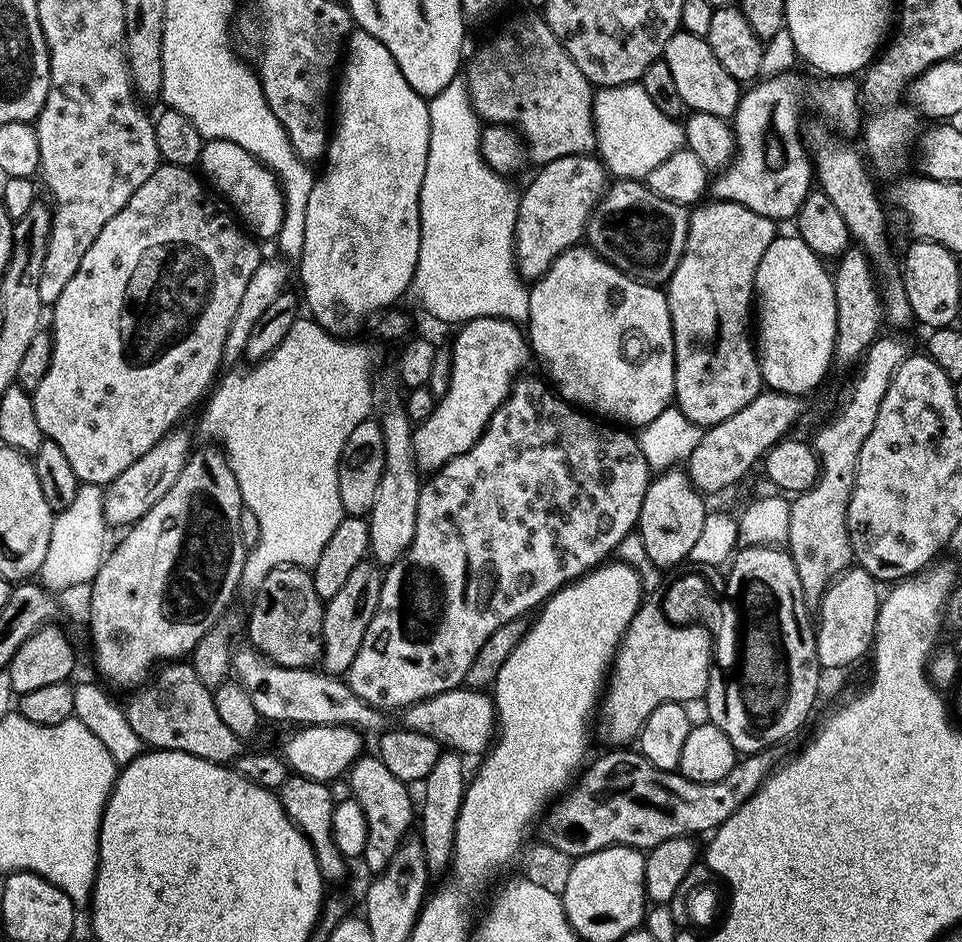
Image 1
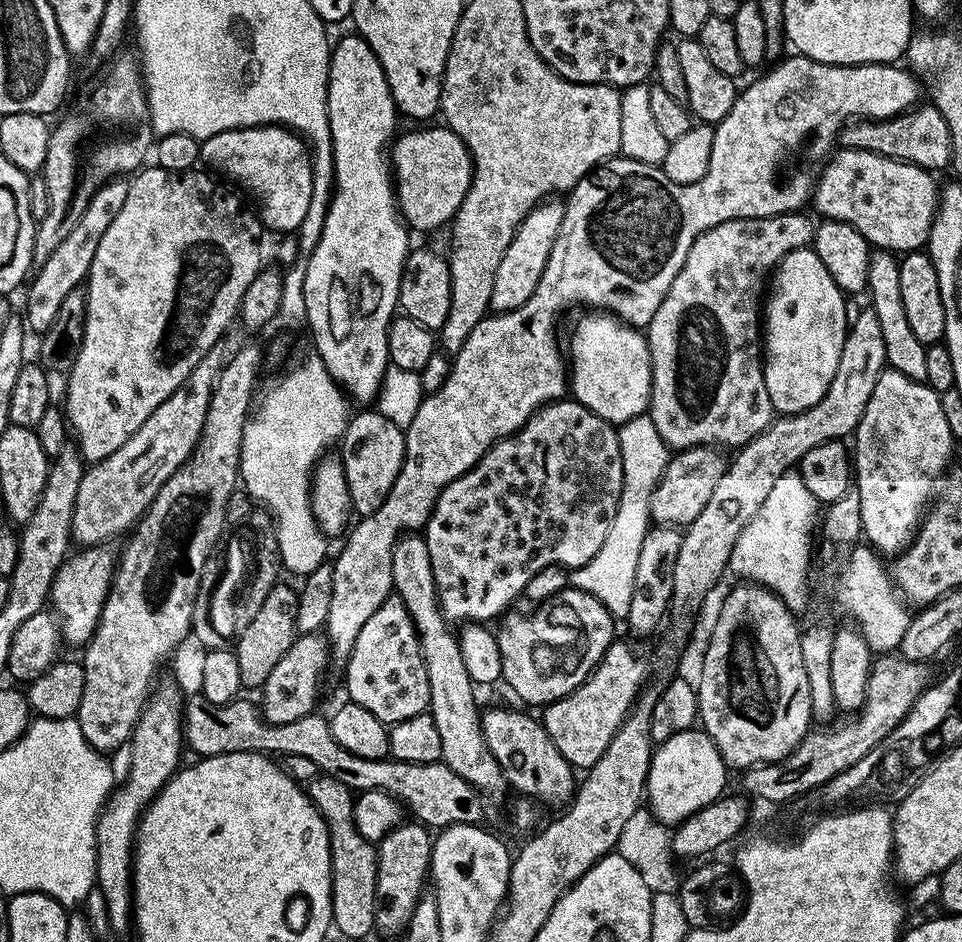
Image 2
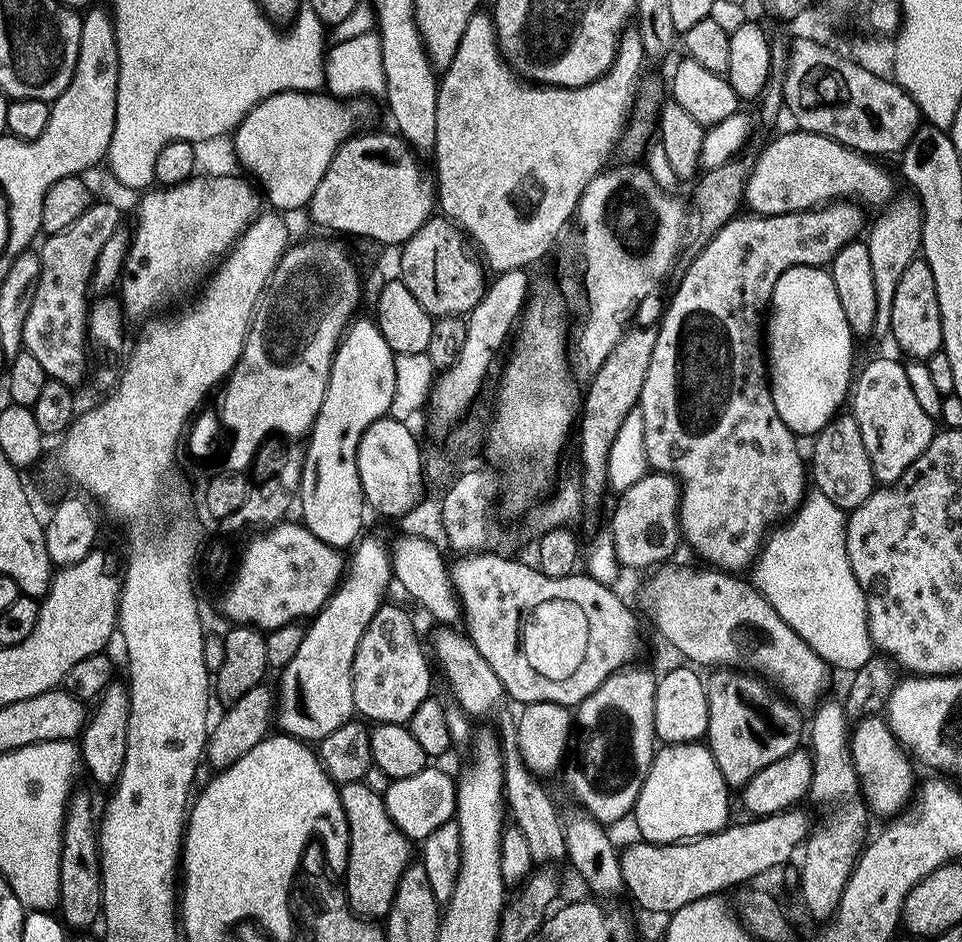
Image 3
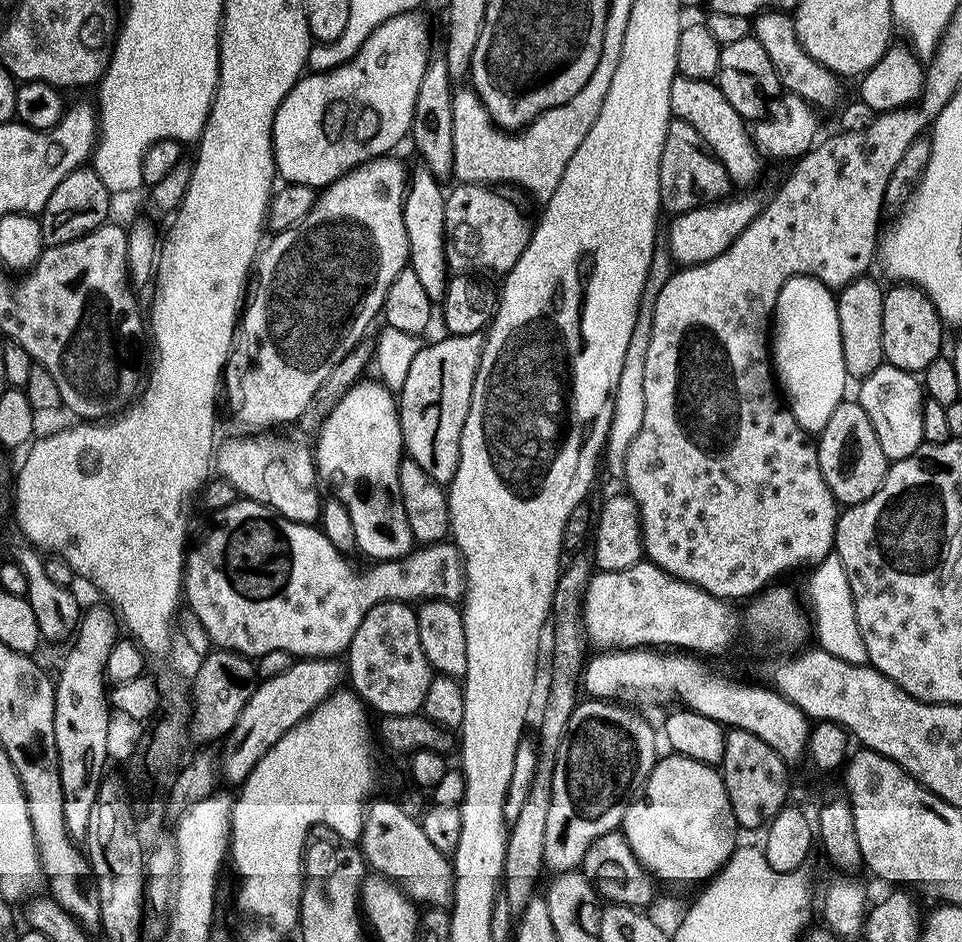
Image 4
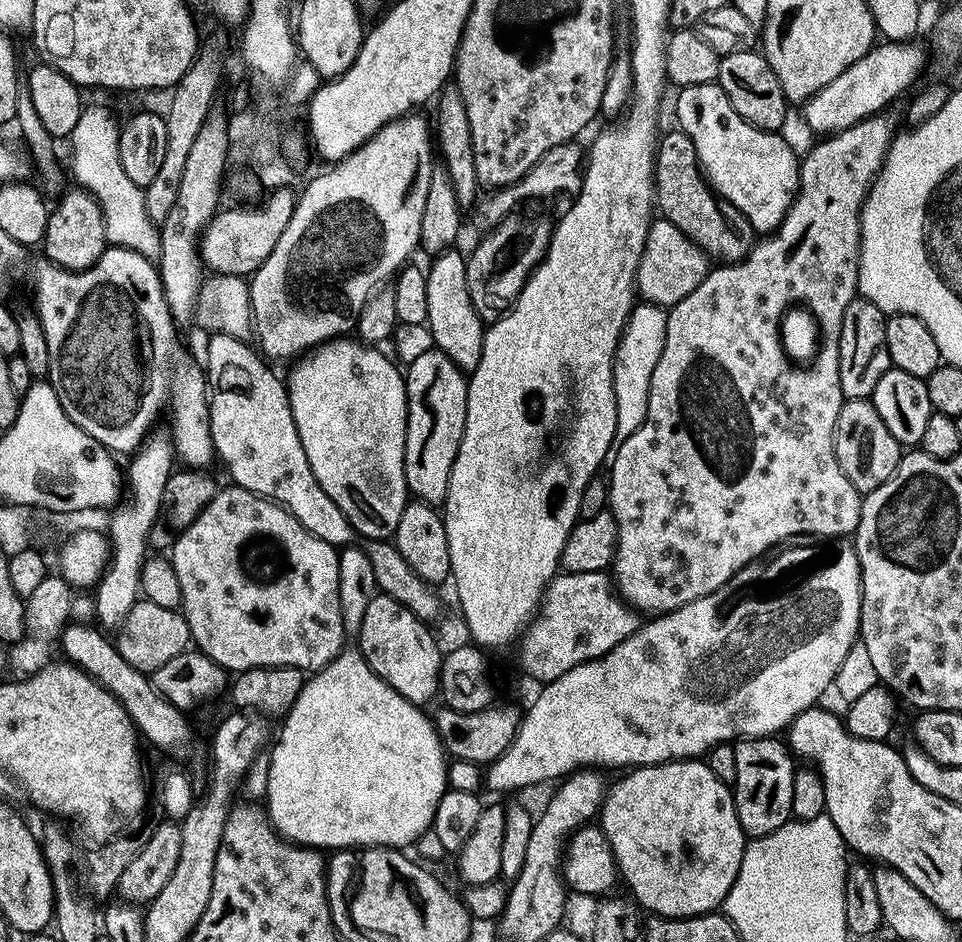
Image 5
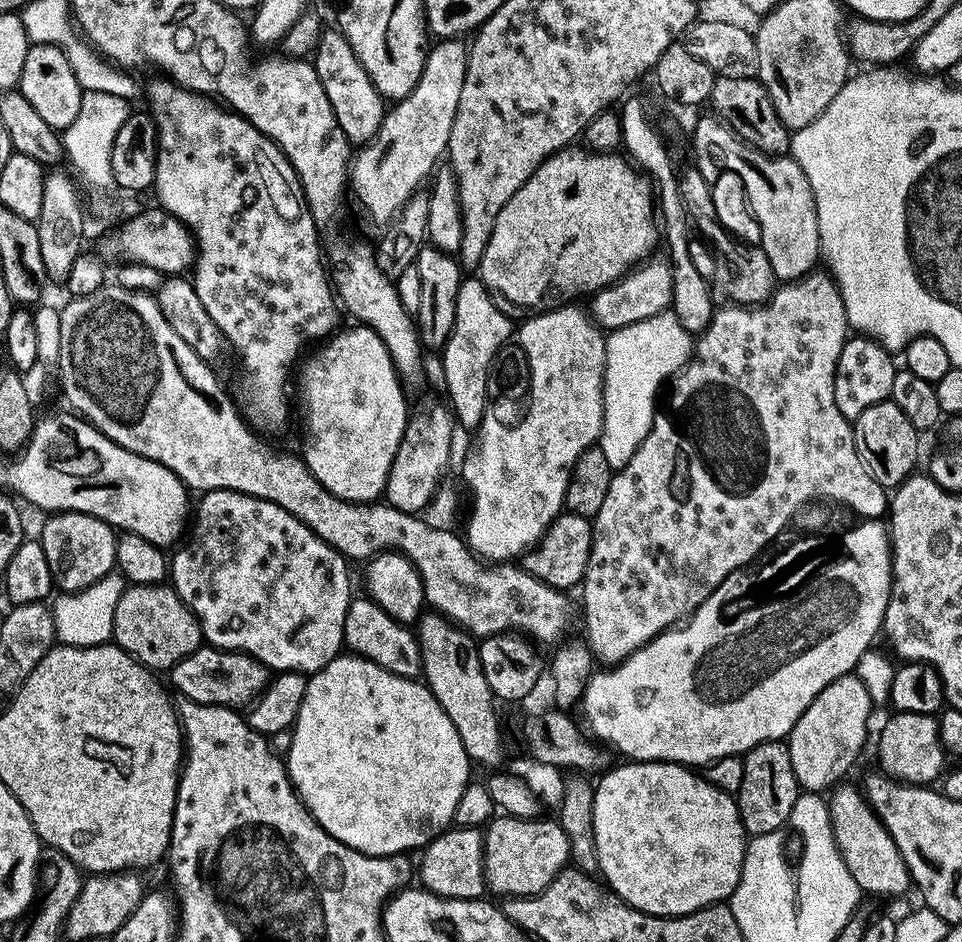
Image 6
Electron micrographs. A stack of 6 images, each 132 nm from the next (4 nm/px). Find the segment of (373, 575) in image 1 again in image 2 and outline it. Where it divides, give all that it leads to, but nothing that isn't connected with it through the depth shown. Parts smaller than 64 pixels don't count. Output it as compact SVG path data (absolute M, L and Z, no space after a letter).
M305 632L297 635L295 642L282 654L278 666L270 670L270 678L262 685L264 704L262 711L265 720L271 724L298 722L298 718L313 715L317 711L316 699L320 696L320 679L324 676L324 667L330 664L330 645L323 635Z

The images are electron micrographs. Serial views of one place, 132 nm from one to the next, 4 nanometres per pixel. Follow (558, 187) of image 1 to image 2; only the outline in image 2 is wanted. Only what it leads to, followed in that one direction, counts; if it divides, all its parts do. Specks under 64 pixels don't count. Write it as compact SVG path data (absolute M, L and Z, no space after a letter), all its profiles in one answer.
M548 198L537 208L530 210L522 226L518 226L510 246L506 246L506 254L502 254L502 262L498 265L498 274L494 274L494 294L490 294L493 313L514 310L522 306L522 302L526 302L530 294L536 292L538 280L542 278L542 272L546 270L550 250L554 246L554 238L562 226L564 204L558 201L559 199L556 198Z

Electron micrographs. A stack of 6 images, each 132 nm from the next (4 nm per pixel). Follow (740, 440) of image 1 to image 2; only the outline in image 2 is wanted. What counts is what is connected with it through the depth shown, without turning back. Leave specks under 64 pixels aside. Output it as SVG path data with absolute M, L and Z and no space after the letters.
M712 446L679 449L669 459L661 480L657 482L650 502L651 519L660 526L687 526L702 514L718 478L722 478L726 467L726 456L723 451Z

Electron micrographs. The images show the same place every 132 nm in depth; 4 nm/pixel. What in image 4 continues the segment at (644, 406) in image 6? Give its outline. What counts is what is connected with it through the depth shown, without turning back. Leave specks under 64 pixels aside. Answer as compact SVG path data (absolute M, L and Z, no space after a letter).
M658 250L652 256L652 265L646 278L644 293L640 299L640 317L636 320L634 334L630 340L630 346L626 346L626 362L622 366L622 374L618 378L616 394L612 401L612 421L608 431L606 445L606 464L616 475L623 477L625 470L626 454L630 450L630 444L642 428L642 414L644 413L644 367L646 366L646 350L650 346L652 337L652 307L656 304L658 294L662 286L672 277L674 261L667 251Z

